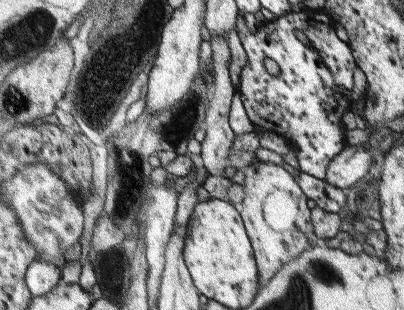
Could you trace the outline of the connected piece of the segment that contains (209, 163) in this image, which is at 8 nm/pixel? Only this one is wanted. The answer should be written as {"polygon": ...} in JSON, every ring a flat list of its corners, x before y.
{"polygon":[[211,35,209,42,212,47,213,57,213,71,215,81,211,90,210,106,206,108,206,118,202,126,204,126,207,136,205,140,201,142,201,164,211,175,224,175,225,168,228,167,228,153,230,152,234,137,236,134,231,129,229,123,229,114,231,109,231,102,234,96,234,92,237,90,233,84,231,84,231,75,229,74,230,66,230,50,227,46,227,38,220,37,220,35]]}

